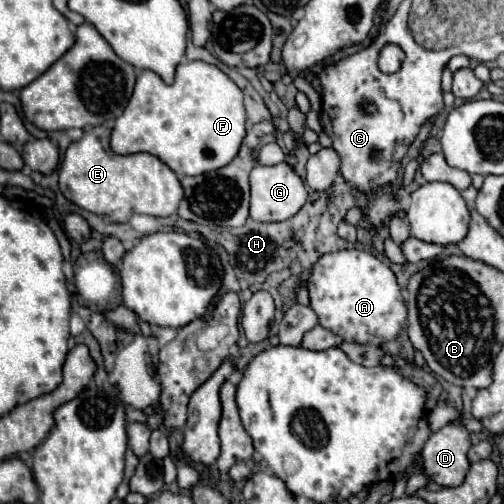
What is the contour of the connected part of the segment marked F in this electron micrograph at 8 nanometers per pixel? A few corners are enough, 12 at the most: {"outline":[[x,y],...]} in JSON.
{"outline":[[182,61],[142,71],[116,119],[118,155],[178,175],[228,165],[246,135],[242,91]]}

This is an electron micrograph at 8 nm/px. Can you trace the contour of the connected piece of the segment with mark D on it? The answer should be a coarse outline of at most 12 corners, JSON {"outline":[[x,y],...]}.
{"outline":[[446,425],[422,447],[424,475],[458,487],[470,467],[470,435]]}

